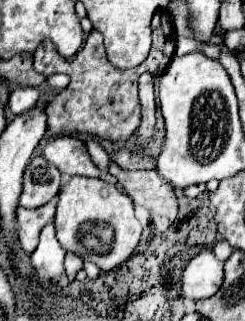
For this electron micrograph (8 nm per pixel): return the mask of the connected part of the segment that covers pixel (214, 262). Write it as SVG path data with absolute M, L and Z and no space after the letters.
M202 250L184 268L182 274L182 296L190 300L202 300L216 294L222 286L222 262L212 250Z

